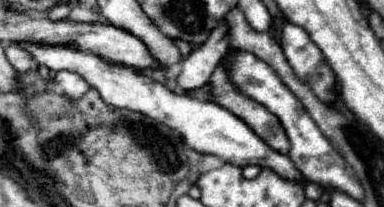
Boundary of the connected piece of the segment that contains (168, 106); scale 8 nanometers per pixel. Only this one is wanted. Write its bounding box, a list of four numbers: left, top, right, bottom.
[20,42,302,180]

